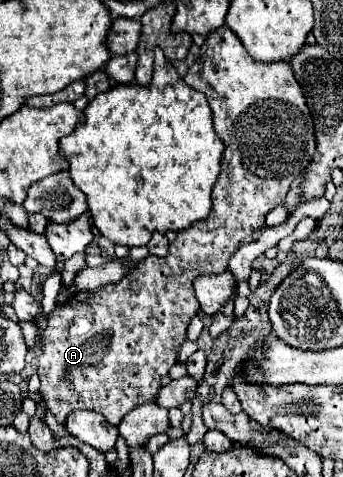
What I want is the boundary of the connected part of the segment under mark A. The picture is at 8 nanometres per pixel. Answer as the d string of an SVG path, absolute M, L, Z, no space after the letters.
M226 25L206 35L204 45L200 47L200 67L190 67L184 81L188 87L206 95L212 109L214 131L224 143L220 161L222 171L212 189L212 211L204 221L178 231L178 237L170 243L166 257L150 259L148 255L144 263L140 261L138 267L130 269L120 281L96 291L74 295L72 299L56 305L46 317L48 325L42 335L46 345L38 357L38 377L42 381L40 395L44 395L48 411L52 411L60 423L64 423L64 417L74 409L90 409L102 413L108 423L118 425L132 407L156 399L160 379L178 361L188 323L200 311L192 281L198 275L228 271L228 259L232 253L240 247L240 243L264 227L268 211L284 203L290 183L296 175L300 175L316 151L312 117L290 65L286 61L254 61Z

